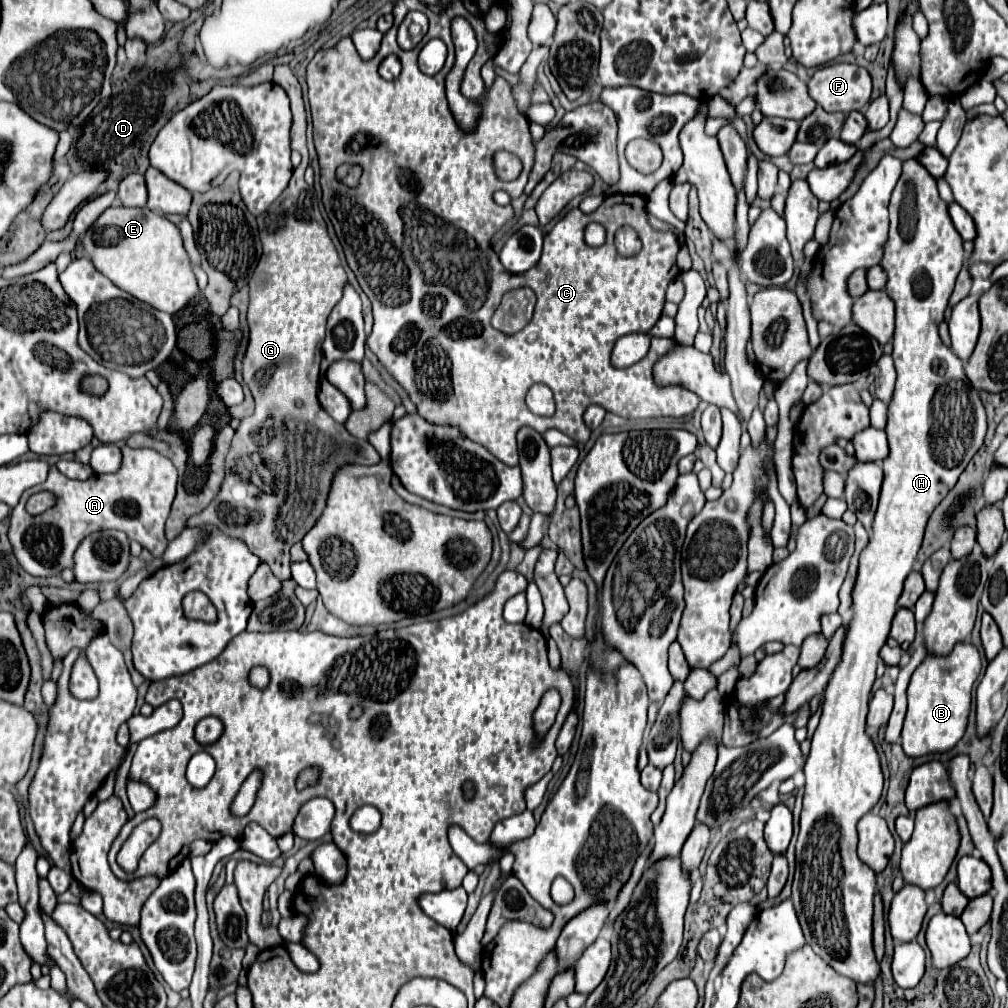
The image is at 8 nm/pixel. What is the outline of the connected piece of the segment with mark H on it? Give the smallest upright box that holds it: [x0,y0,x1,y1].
[793,160,987,984]

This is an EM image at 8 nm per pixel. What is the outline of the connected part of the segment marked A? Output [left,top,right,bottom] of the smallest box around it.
[9,444,177,576]

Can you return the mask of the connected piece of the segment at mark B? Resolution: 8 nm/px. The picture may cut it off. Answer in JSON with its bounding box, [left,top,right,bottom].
[901,642,981,758]

